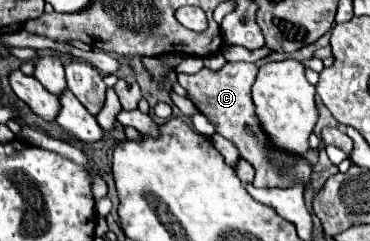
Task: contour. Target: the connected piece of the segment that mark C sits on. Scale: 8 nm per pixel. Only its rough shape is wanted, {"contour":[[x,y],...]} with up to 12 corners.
{"contour":[[257,66],[179,74],[199,112],[255,168],[255,188],[309,182],[305,158],[269,152],[253,114]]}

